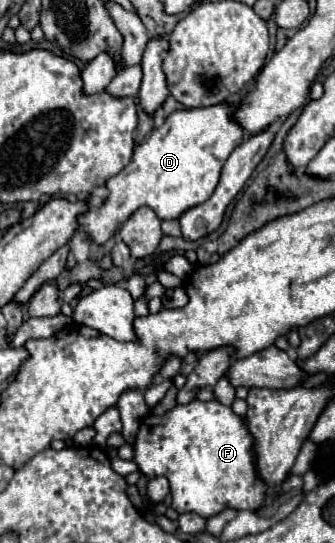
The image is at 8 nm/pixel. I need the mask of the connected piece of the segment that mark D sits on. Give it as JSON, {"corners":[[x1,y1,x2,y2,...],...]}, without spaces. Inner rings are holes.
{"corners":[[222,101,218,105,200,107,200,109,182,109,182,111,174,111,172,115,168,115,162,127,154,129,152,135,144,143,134,147,130,165,126,165,126,169,122,169,118,175,114,175,108,181,110,195,108,195,106,203,98,211,88,211,80,217,80,231,86,231,96,243,102,245,142,205,148,205,150,209,154,209,160,219,178,219,186,209,206,201,210,197,210,193,214,193,214,189,220,181,220,173,222,173,222,167,224,167,228,155,244,139,244,129,234,119,238,109,240,109,240,103]]}

